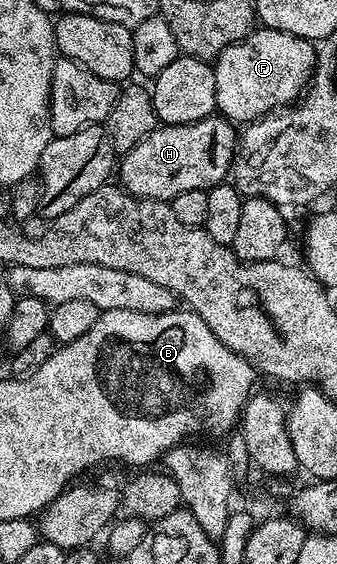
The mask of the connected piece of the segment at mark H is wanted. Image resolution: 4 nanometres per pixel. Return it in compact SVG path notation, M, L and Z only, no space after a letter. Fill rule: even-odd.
M211 116L199 122L179 126L159 125L158 129L144 136L144 140L136 144L136 148L121 155L120 165L116 170L117 181L133 198L157 198L160 202L169 202L171 198L180 196L180 192L207 191L210 187L219 185L225 179L222 178L225 174L227 177L231 173L239 140L239 135L236 130L234 134L233 129L235 127L221 116Z

